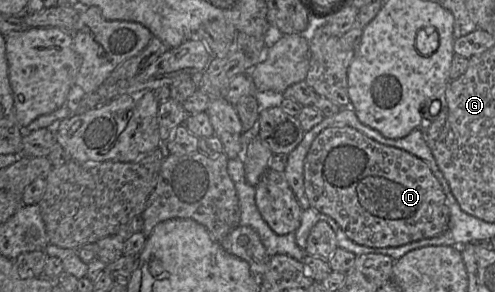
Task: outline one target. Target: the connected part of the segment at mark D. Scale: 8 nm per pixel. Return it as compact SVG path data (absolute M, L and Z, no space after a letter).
M332 126L313 140L304 162L305 195L310 207L334 219L346 236L372 248L398 247L443 233L449 222L446 196L428 163L397 147L379 143L350 126Z

